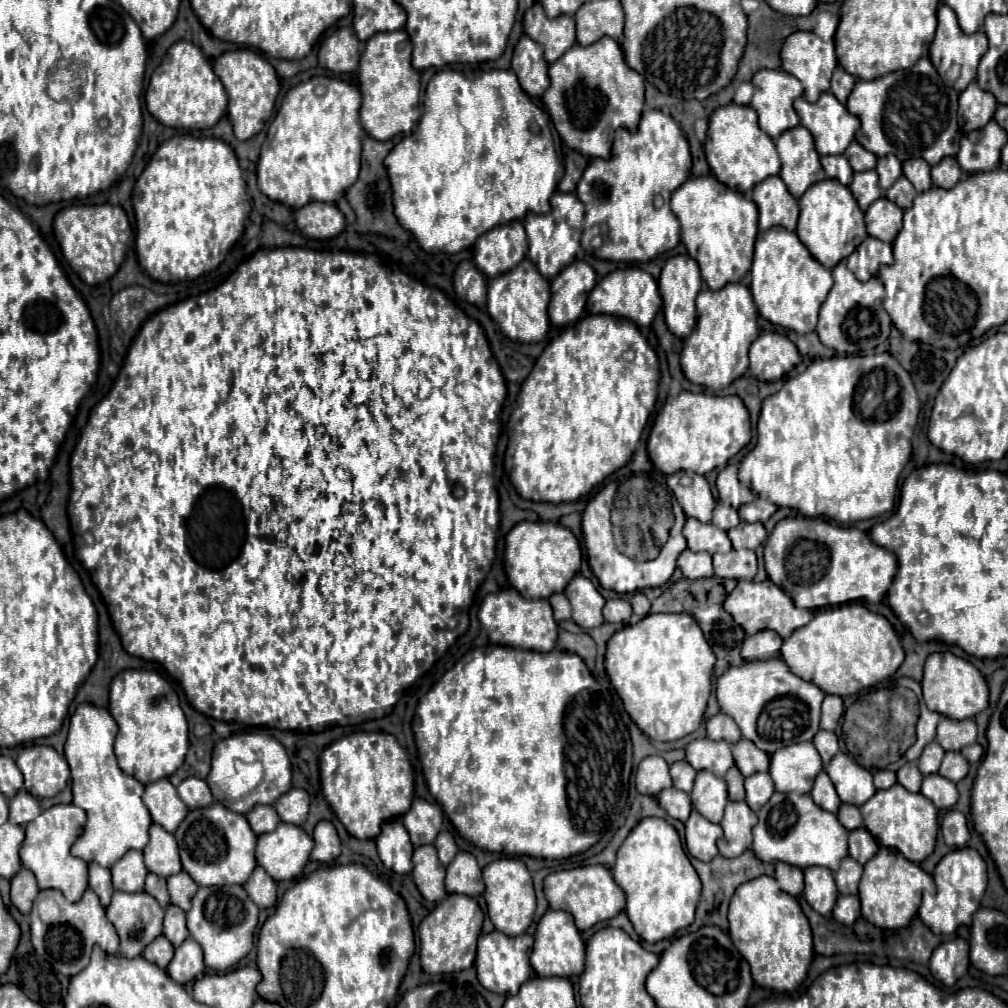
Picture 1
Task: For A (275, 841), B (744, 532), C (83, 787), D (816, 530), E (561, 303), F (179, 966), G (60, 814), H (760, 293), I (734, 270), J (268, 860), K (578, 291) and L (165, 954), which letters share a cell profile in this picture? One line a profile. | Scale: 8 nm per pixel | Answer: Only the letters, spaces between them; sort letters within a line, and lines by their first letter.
A J
B
C
D
E K
F
G
H
I
L

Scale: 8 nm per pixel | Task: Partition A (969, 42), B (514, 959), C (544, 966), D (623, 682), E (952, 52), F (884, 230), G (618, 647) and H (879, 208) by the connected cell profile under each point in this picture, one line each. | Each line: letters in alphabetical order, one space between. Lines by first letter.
A E
B
C
D G
F H

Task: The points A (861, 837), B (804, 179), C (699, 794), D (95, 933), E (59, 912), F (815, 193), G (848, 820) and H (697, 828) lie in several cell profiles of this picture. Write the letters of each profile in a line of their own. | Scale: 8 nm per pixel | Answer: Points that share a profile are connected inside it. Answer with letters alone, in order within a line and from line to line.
A
B
C
D E
F
G
H

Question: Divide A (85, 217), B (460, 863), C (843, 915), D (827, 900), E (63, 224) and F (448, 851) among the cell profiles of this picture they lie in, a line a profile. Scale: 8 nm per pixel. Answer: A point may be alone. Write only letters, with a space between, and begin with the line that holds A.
A E
B
C
D
F

